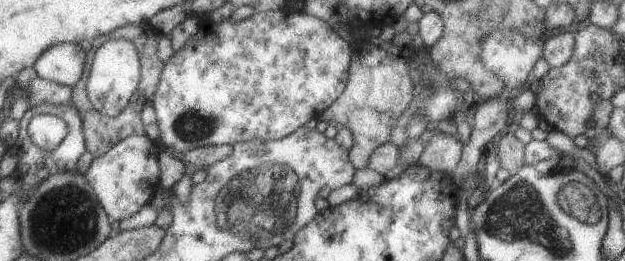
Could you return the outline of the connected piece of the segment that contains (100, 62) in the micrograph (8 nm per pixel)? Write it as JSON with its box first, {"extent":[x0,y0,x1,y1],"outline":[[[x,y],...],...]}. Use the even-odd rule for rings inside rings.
{"extent":[88,39,142,117],"outline":[[[113,39],[106,42],[95,55],[92,73],[88,82],[88,95],[93,106],[104,115],[117,117],[137,92],[142,80],[142,62],[135,42]]]}

